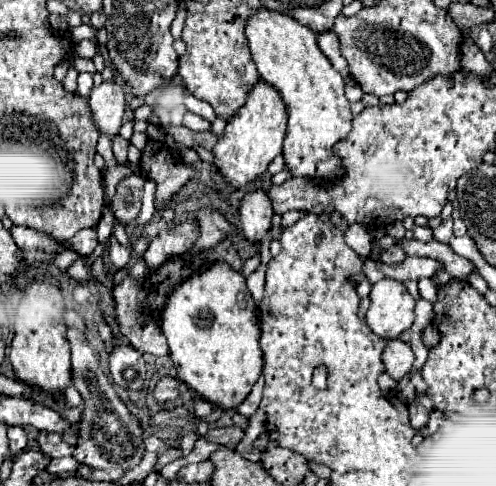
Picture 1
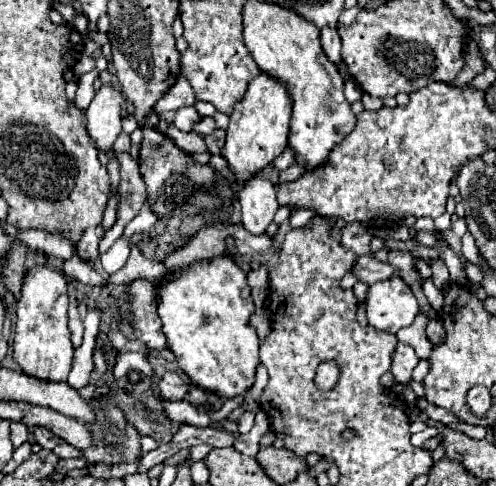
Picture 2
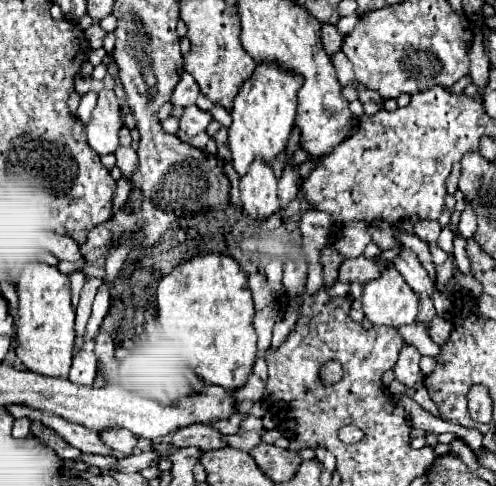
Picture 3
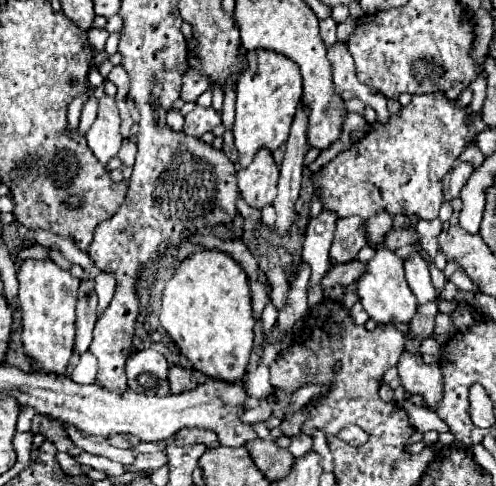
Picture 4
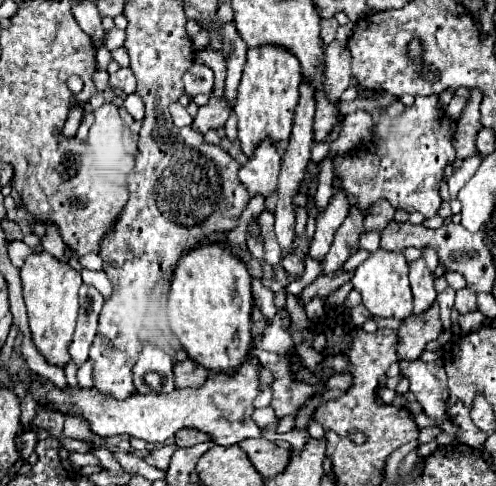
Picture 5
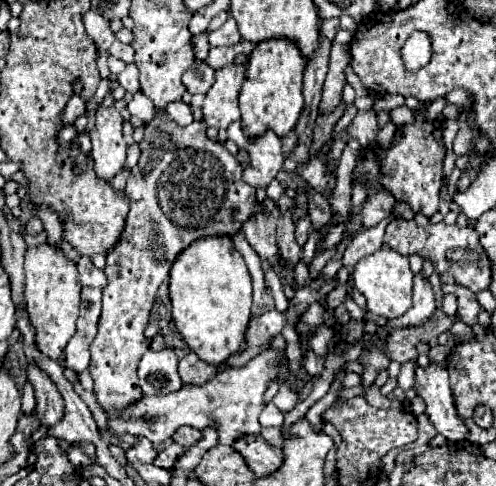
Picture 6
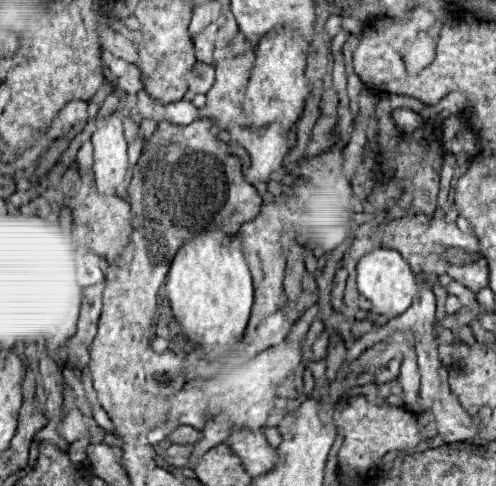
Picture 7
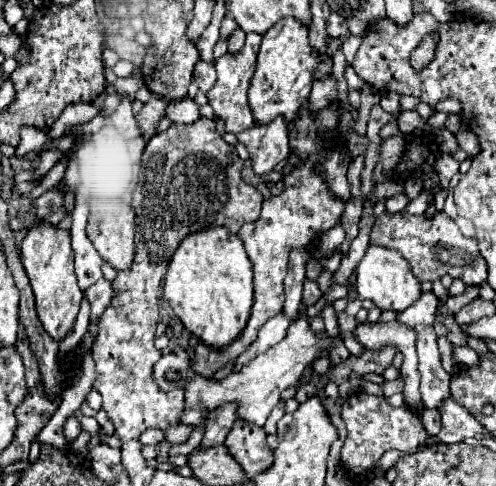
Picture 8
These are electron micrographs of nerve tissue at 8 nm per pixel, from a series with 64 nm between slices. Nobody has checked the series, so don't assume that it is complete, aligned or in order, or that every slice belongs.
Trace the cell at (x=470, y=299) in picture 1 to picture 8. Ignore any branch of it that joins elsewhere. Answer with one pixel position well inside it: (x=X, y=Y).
(x=473, y=387)

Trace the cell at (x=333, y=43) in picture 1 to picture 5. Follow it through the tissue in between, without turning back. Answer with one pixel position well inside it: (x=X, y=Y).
(x=329, y=26)

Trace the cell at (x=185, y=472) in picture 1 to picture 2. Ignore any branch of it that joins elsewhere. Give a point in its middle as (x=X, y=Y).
(x=200, y=473)

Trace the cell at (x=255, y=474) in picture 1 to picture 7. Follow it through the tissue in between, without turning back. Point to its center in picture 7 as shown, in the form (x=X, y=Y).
(x=219, y=470)

